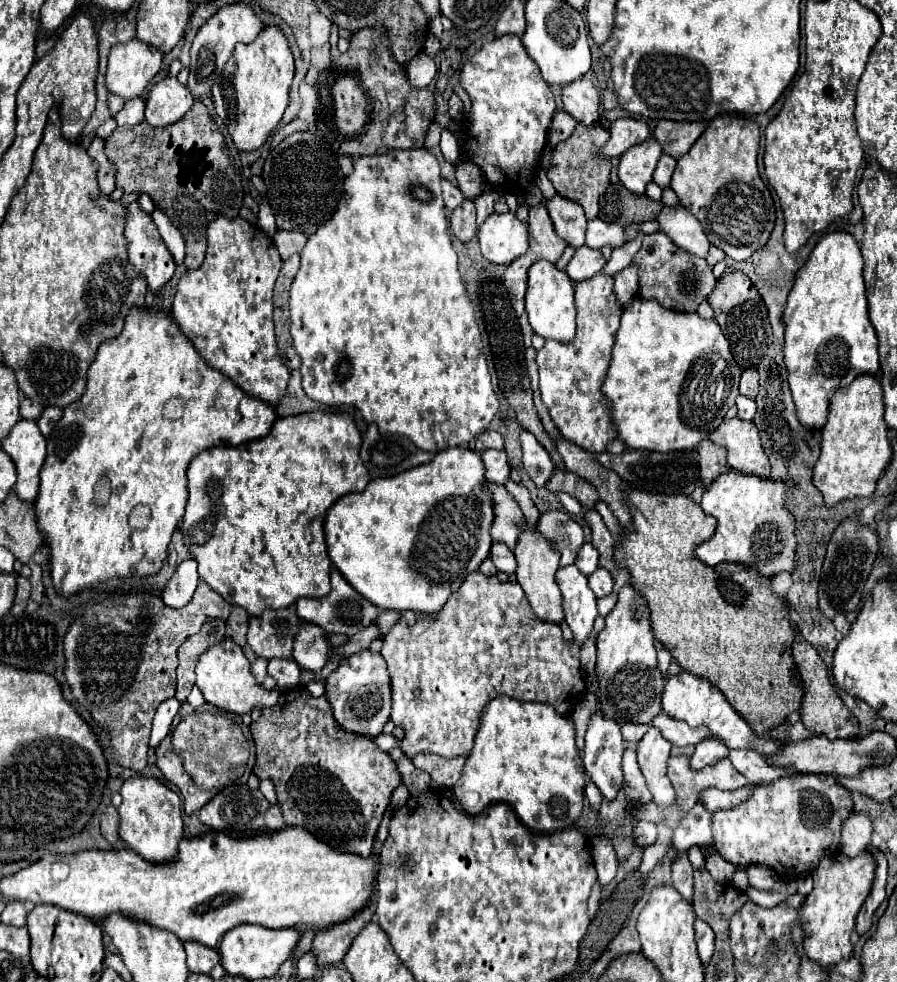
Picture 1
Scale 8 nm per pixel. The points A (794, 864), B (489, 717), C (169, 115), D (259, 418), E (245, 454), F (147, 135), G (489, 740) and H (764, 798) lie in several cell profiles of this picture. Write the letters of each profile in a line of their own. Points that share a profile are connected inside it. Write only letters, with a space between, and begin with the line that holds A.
A H
B G
C
D
E
F

